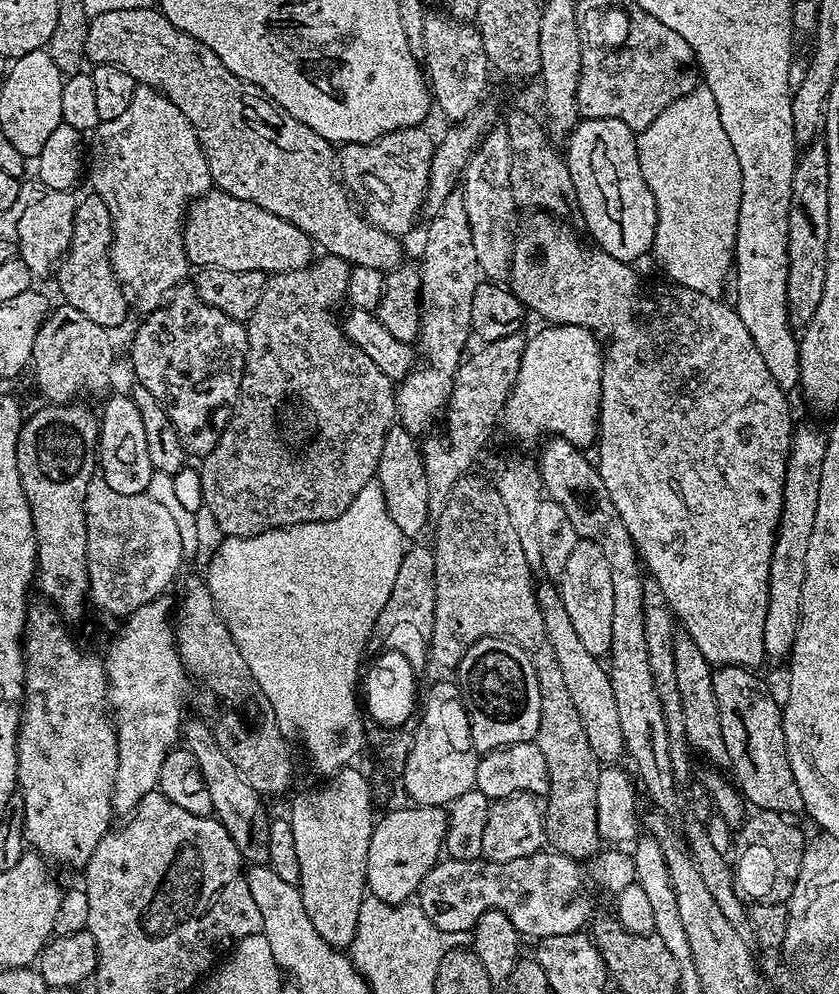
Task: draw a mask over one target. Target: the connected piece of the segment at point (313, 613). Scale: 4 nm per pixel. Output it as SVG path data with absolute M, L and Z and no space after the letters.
M373 482L367 484L346 506L338 518L327 520L326 522L310 522L309 524L292 524L289 528L271 528L262 534L253 536L230 536L218 546L214 558L206 566L206 583L210 594L214 598L216 607L225 624L228 625L232 641L242 650L242 658L246 658L246 666L250 666L250 674L254 674L254 682L262 686L262 694L270 698L270 706L274 706L274 714L277 720L285 725L293 724L300 731L300 736L304 739L304 744L308 747L308 752L312 755L312 764L321 772L321 777L333 776L340 769L349 767L352 760L360 751L366 748L364 717L361 705L356 705L358 700L358 676L356 671L361 671L360 659L364 656L364 647L368 644L368 639L372 636L372 630L377 627L376 619L379 612L386 606L387 599L390 598L391 590L394 588L394 580L398 575L398 568L402 564L406 551L406 537L402 530L398 530L394 518L386 510L386 498L382 494L380 485Z

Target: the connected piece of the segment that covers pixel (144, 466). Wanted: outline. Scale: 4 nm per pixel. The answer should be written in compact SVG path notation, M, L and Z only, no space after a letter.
M131 395L111 396L103 401L104 416L102 412L98 437L99 471L103 480L111 488L118 490L118 494L147 493L154 469L146 447L146 429L142 426L142 414L138 406L134 406Z

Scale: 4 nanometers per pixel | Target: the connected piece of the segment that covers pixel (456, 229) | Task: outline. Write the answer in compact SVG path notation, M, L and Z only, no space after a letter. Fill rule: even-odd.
M463 191L451 192L446 202L442 202L442 210L438 210L438 214L431 216L427 222L424 261L418 264L422 295L418 352L424 355L428 365L425 368L415 367L399 381L396 388L399 423L416 438L423 437L428 432L427 428L436 419L441 419L448 404L457 365L465 355L464 343L472 332L470 302L474 298L474 290L478 290L482 282L482 273L474 254L474 238L470 238L470 222L466 219Z

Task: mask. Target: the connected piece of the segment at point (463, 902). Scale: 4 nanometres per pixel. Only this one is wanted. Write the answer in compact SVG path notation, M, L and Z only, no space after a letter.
M539 850L532 856L515 858L505 864L485 858L478 860L444 858L422 878L418 891L418 905L437 928L448 932L472 932L482 914L495 911L506 914L506 918L514 922L514 926L524 938L528 936L543 938L554 934L579 932L589 923L588 915L592 912L592 900L588 897L588 888L584 885L584 872L580 868L583 868L581 861L563 856L555 850Z

